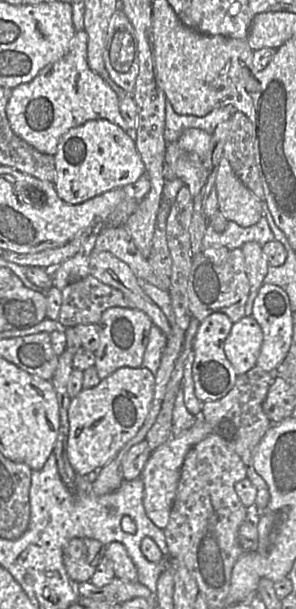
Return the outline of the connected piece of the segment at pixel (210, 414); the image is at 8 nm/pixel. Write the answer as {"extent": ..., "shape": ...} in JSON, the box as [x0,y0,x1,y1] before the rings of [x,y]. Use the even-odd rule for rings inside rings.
{"extent":[200,366,274,515],"shape":[[[257,366],[238,375],[232,389],[221,399],[203,403],[200,417],[212,429],[212,434],[219,436],[225,444],[234,451],[243,461],[247,469],[247,476],[256,489],[254,508],[259,515],[269,502],[269,491],[264,479],[254,470],[253,453],[260,440],[271,427],[272,422],[265,415],[262,403],[274,379],[274,373],[266,372]]]}

